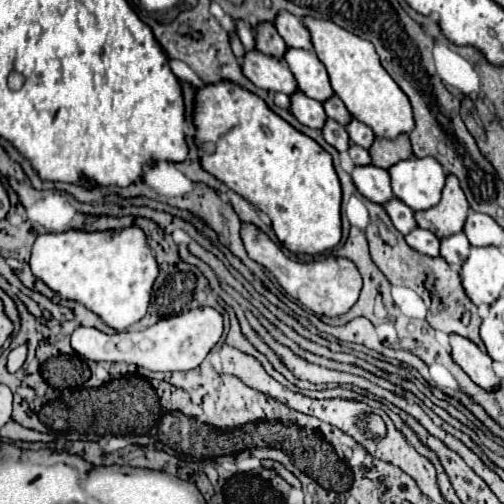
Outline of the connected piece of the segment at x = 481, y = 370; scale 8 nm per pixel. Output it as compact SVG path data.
M449 335L453 347L453 361L471 377L475 385L485 391L497 391L501 387L501 379L491 369L491 357L483 353L475 343L463 339L461 335Z

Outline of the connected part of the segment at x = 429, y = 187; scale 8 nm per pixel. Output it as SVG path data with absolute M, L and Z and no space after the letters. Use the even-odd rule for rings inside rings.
M413 157L389 171L395 197L413 211L425 211L441 201L447 171L431 157Z

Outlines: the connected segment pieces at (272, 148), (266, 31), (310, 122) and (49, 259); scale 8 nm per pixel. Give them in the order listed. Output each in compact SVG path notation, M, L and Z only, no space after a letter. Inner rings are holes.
M215 83L197 89L195 103L197 143L205 149L201 157L203 169L245 197L259 211L267 213L275 235L291 253L319 255L333 249L341 241L341 183L333 169L331 155L311 137L275 115L261 97L235 83Z
M261 23L255 31L255 41L257 41L257 49L265 55L271 55L279 61L283 61L285 57L285 51L287 51L287 45L285 41L281 39L281 35L277 33L275 25L271 23Z
M299 91L299 95L291 95L291 113L297 117L299 123L311 127L311 129L323 129L327 115L323 109L323 103L309 99L307 95L303 95L303 91Z
M139 227L99 233L65 231L39 235L31 251L31 271L57 295L85 305L115 331L125 331L143 319L151 301L153 281L159 273L145 233Z

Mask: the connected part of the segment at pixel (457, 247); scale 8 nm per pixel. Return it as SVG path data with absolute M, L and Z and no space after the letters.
M465 233L451 235L451 239L441 239L441 257L453 269L459 269L463 265L463 261L467 259L467 255L469 255L469 247L471 247L471 243L467 241Z

